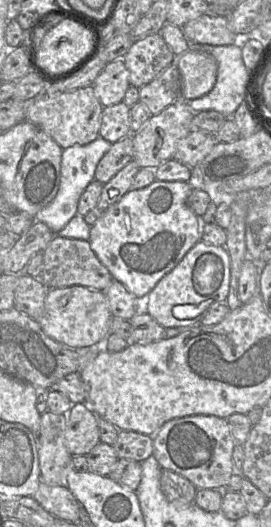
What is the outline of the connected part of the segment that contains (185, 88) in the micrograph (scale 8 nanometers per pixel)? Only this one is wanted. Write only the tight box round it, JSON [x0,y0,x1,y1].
[177,50,218,101]

